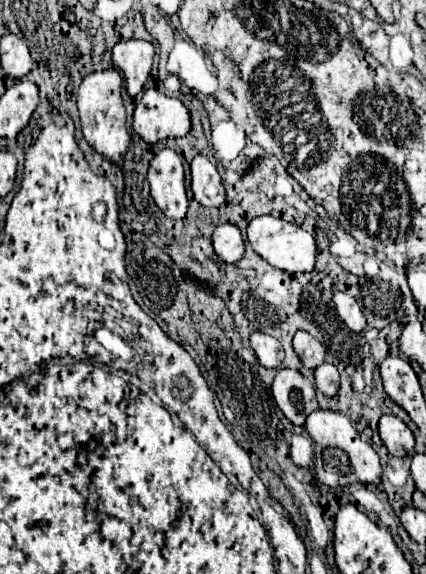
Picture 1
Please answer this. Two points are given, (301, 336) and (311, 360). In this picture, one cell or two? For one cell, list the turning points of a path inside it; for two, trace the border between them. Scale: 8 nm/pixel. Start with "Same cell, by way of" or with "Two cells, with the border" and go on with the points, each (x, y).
Same cell, by way of (307, 353)

